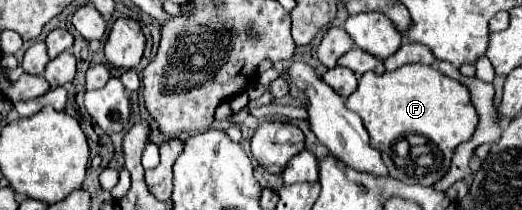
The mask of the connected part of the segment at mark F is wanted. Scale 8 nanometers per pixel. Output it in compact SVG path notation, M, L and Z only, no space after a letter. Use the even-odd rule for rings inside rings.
M409 64L399 70L375 74L367 72L359 78L359 88L345 100L345 106L359 114L373 144L389 170L389 176L405 184L433 186L449 170L449 160L461 142L467 142L477 126L477 110L471 102L469 90L461 88L455 80L445 78L433 66ZM421 136L421 144L411 142L405 158L395 152L395 144L403 138Z

